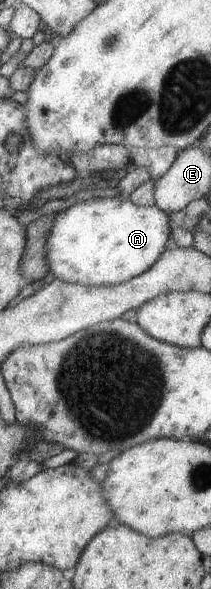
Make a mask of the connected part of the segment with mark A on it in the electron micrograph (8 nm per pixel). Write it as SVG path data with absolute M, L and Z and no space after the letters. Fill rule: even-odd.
M127 197L81 201L54 214L44 249L54 276L66 283L116 285L149 270L172 232L169 214L156 204L142 207Z

